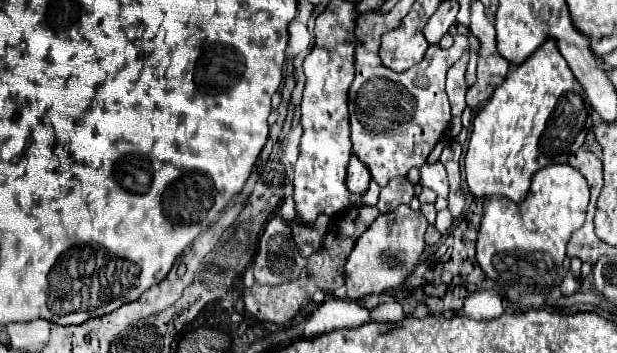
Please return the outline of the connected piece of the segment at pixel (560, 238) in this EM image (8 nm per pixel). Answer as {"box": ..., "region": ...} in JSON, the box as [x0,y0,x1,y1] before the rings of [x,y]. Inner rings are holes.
{"box":[477,164,589,294],"region":[[[553,164],[537,170],[523,202],[489,198],[477,238],[477,262],[481,270],[503,290],[513,288],[519,294],[551,292],[565,276],[565,246],[573,230],[583,226],[587,204],[589,186],[569,164]]]}

